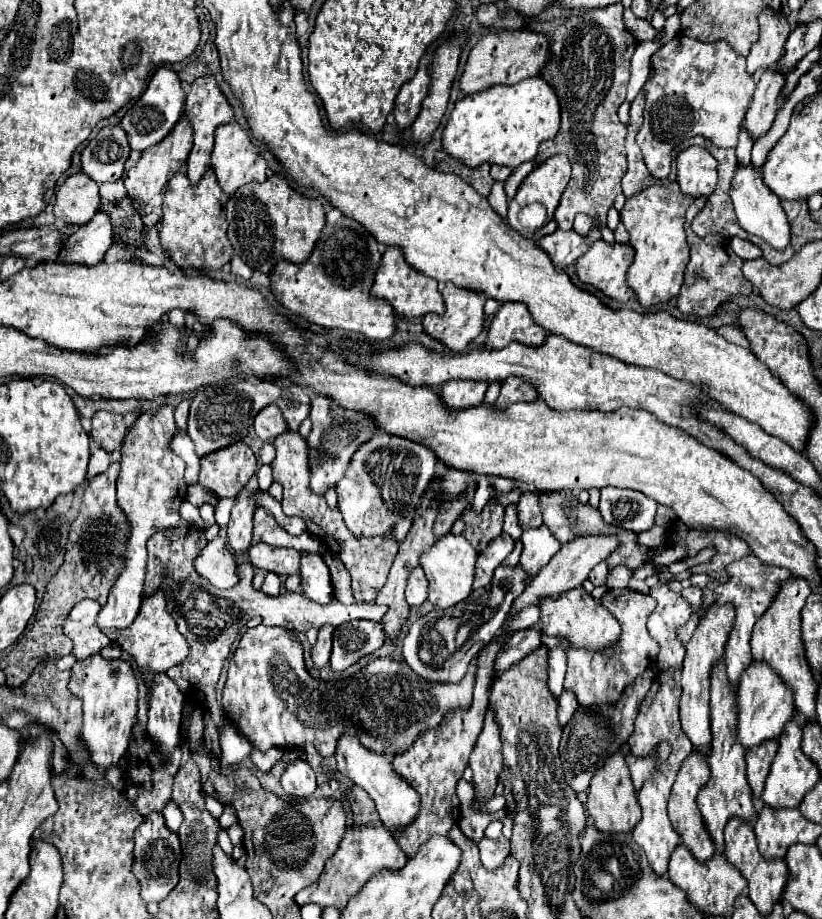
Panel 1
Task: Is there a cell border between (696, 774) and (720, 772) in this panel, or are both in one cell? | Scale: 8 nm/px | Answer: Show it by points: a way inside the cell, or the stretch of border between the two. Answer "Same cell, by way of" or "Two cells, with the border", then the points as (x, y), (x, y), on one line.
Two cells, with the border (707, 753), (710, 775), (701, 791), (698, 792), (696, 800), (706, 828), (708, 828), (715, 842), (716, 852)

